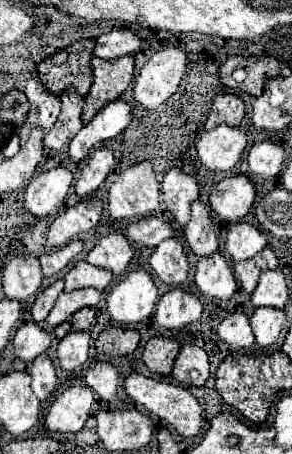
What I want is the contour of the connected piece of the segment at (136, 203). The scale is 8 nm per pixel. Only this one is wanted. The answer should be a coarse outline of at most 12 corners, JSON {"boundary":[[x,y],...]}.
{"boundary":[[142,161],[122,171],[106,197],[116,221],[160,211],[160,183]]}

